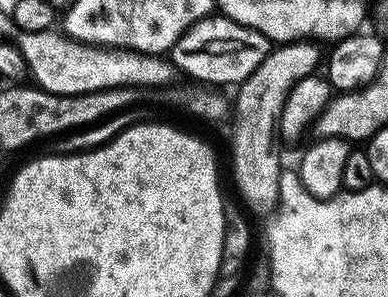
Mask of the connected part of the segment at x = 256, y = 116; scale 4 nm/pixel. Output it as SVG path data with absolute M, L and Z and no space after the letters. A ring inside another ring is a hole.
M316 41L286 42L277 44L270 49L269 54L236 87L235 111L232 113L233 130L233 182L237 190L253 206L272 207L277 201L279 180L283 163L277 155L279 143L279 127L283 104L287 104L287 96L299 80L310 77L313 70L322 65L323 50Z

